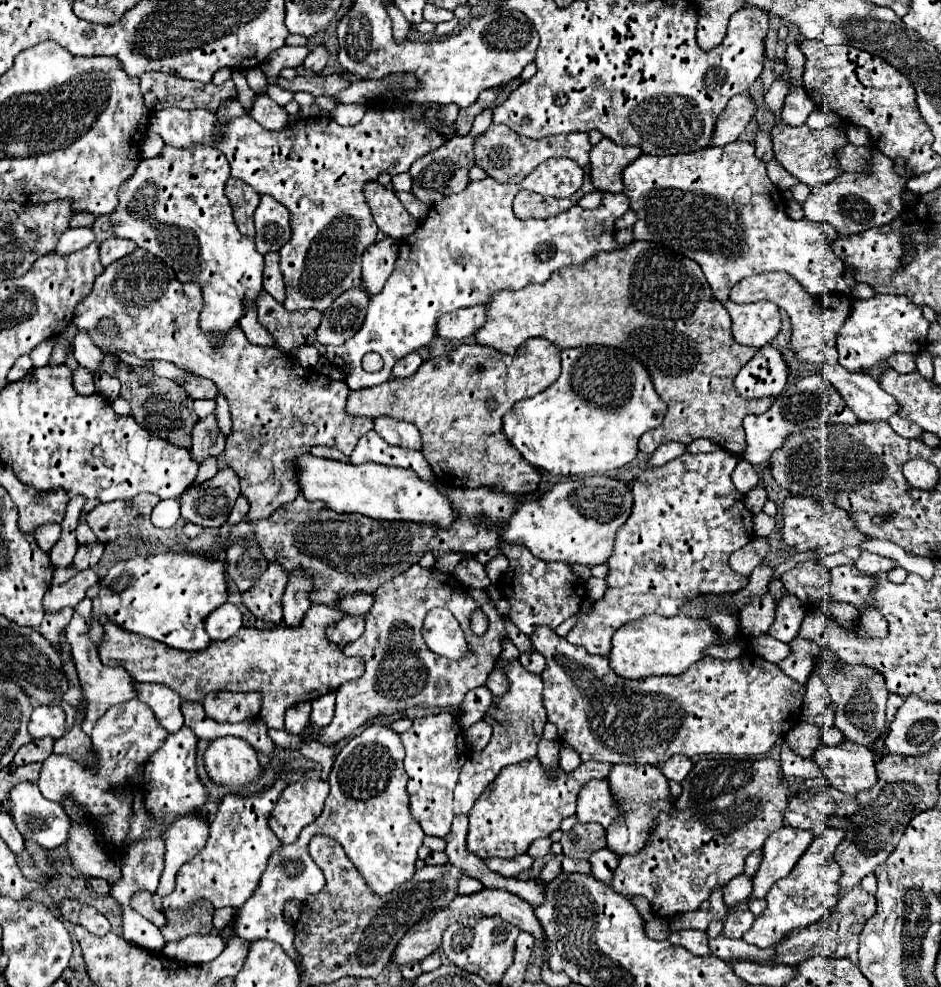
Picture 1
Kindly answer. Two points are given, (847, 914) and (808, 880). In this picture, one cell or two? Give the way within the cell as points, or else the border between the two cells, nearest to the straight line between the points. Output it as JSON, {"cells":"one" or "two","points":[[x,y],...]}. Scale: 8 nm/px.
{"cells":"two","points":[[789,936],[789,934],[807,928],[807,926],[824,921],[826,917],[834,913],[838,909],[842,892]]}

